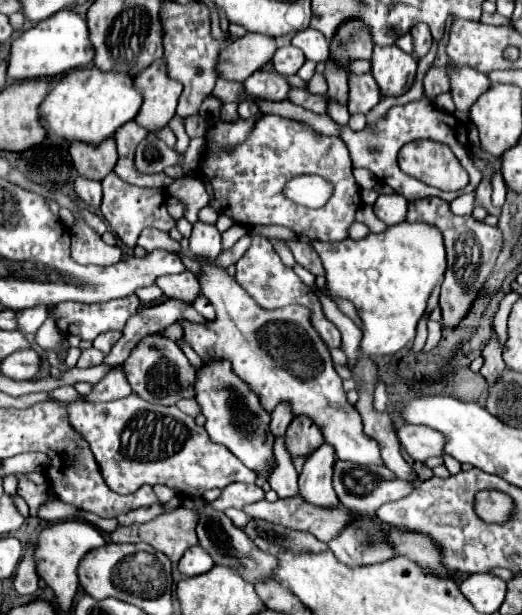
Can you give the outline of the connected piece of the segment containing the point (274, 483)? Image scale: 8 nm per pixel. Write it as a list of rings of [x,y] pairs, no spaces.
[[[279,436],[273,448],[275,448],[275,458],[277,458],[277,468],[269,476],[267,482],[279,494],[279,498],[291,498],[297,494],[297,472],[293,466],[293,456],[287,452],[285,436]]]

